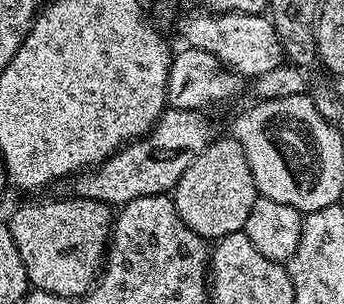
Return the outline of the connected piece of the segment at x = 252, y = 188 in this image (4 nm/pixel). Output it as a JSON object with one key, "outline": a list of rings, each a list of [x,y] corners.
{"outline":[[[226,136],[211,141],[209,146],[188,164],[184,176],[172,191],[174,207],[180,220],[192,232],[196,232],[207,240],[217,240],[237,234],[243,229],[252,206],[260,197],[256,184],[252,180],[252,172],[248,168],[248,160],[244,156],[242,146],[233,137]]]}

